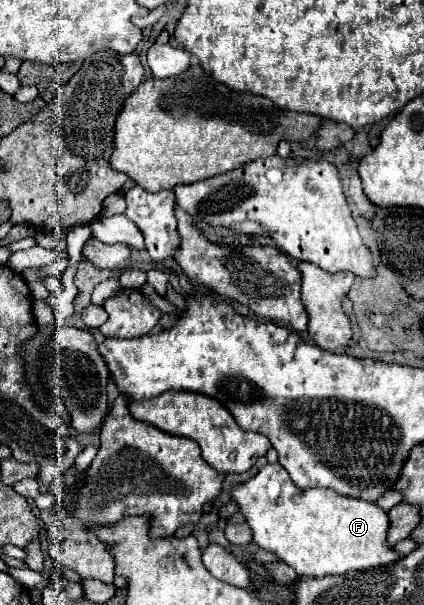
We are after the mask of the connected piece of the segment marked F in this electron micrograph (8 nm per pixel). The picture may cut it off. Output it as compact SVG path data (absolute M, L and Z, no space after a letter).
M279 463L265 465L249 481L233 485L229 497L233 503L239 505L239 513L251 527L255 545L267 553L277 555L277 559L293 567L297 575L321 579L325 575L343 575L347 571L361 571L361 569L389 565L399 559L399 555L385 543L387 513L383 509L361 499L343 497L331 489L299 489L289 479L287 471L279 467Z

